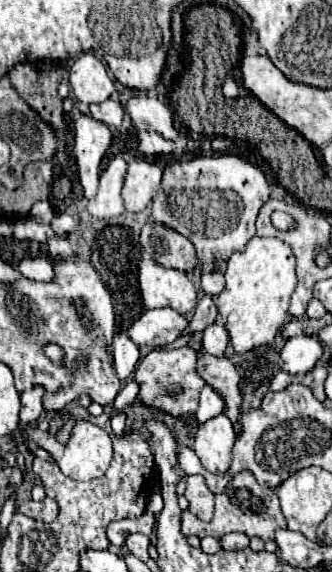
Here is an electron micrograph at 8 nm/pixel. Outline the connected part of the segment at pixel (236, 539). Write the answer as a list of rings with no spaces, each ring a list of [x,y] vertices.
[[[230,532],[230,534],[220,538],[220,544],[224,550],[236,550],[240,546],[248,546],[250,538],[244,532]]]

